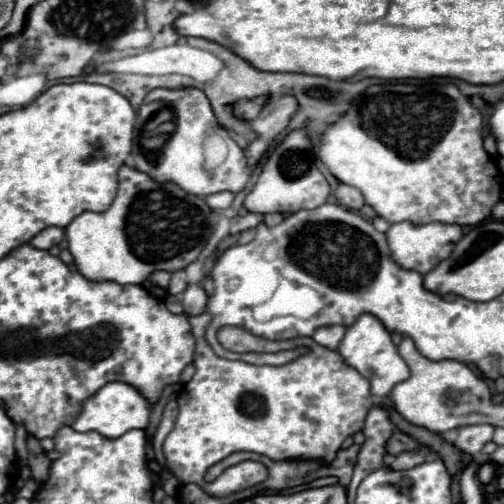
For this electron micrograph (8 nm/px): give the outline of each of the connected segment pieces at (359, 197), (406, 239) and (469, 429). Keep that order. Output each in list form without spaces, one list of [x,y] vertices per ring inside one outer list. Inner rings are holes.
[[[339,184],[339,186],[337,186],[335,198],[337,198],[337,202],[339,202],[341,206],[345,206],[345,208],[349,208],[349,210],[355,210],[355,212],[359,212],[359,210],[365,206],[363,194],[361,194],[357,188],[347,186],[347,184]]]
[[[399,222],[399,224],[391,224],[391,228],[387,230],[387,242],[389,242],[389,248],[391,248],[391,258],[401,268],[415,270],[419,274],[431,272],[441,260],[445,260],[451,254],[451,250],[455,248],[455,244],[461,240],[461,236],[463,236],[461,226],[439,224],[439,222],[431,222],[431,224],[423,224],[423,226]]]
[[[475,424],[475,426],[463,426],[457,432],[455,446],[467,454],[477,454],[481,448],[491,440],[495,428],[491,424]]]

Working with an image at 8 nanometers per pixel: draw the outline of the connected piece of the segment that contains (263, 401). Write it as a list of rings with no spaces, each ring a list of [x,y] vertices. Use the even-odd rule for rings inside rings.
[[[209,312],[193,316],[189,318],[189,322],[193,328],[193,336],[197,340],[195,376],[191,378],[191,382],[183,386],[177,398],[179,416],[175,428],[163,442],[163,454],[167,466],[181,484],[195,482],[209,494],[225,496],[221,488],[211,488],[211,484],[203,480],[203,472],[233,452],[245,450],[245,452],[265,454],[271,460],[323,460],[329,464],[335,460],[337,450],[341,450],[343,440],[363,430],[363,420],[367,416],[367,410],[375,404],[375,398],[369,390],[369,380],[363,378],[359,372],[355,372],[355,368],[343,364],[339,352],[315,344],[313,338],[293,338],[293,340],[275,342],[275,352],[295,350],[299,346],[305,346],[307,352],[283,366],[255,366],[247,362],[233,362],[215,356],[213,348],[205,340],[205,326],[209,326],[211,322]]]

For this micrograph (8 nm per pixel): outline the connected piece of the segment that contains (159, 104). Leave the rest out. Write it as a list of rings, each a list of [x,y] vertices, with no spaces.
[[[151,90],[135,124],[133,158],[139,172],[159,182],[173,182],[193,196],[209,196],[215,192],[239,192],[247,186],[251,170],[239,144],[217,124],[209,100],[201,90]]]

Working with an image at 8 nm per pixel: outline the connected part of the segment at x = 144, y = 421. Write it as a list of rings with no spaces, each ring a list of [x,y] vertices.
[[[111,382],[111,384],[105,384],[95,396],[91,396],[83,404],[83,410],[71,428],[77,432],[91,432],[93,430],[109,440],[115,440],[129,430],[135,430],[135,428],[145,430],[149,424],[149,412],[151,410],[149,410],[147,400],[135,388],[131,388],[129,384]]]

